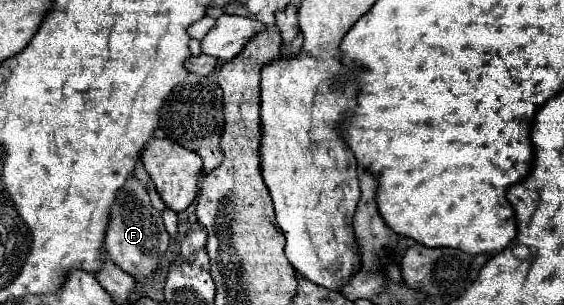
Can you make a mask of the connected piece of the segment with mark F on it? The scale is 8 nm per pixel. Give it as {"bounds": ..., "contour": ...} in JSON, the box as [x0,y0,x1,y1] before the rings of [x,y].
{"bounds":[105,177,169,281],"contour":[[[131,177],[125,183],[125,187],[119,189],[117,201],[111,207],[111,221],[105,235],[105,251],[109,253],[111,261],[115,261],[117,267],[133,275],[137,281],[143,281],[155,275],[167,247],[169,247],[169,233],[165,231],[161,213],[153,209],[147,189],[135,177]]]}

